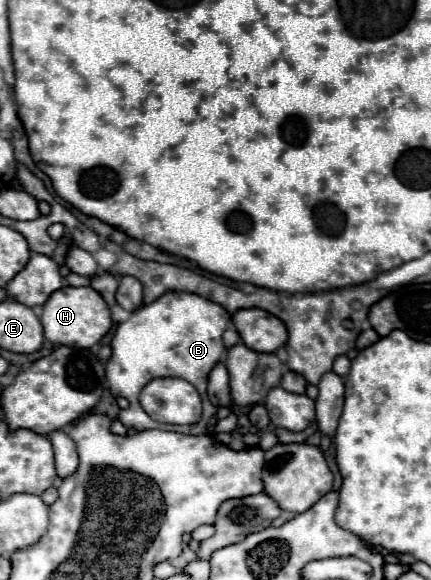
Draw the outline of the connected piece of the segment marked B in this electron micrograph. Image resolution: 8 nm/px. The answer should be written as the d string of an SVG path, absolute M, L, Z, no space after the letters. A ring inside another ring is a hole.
M165 293L151 305L143 305L133 311L125 323L117 325L117 331L111 341L111 357L107 361L107 383L109 391L115 397L125 397L129 409L119 413L119 421L129 429L167 429L189 435L207 433L207 421L217 413L207 397L207 377L209 371L221 361L225 353L223 333L231 321L231 315L217 303L203 299L193 293ZM153 377L181 377L195 385L203 399L203 417L197 425L165 425L153 421L139 405L139 391Z

